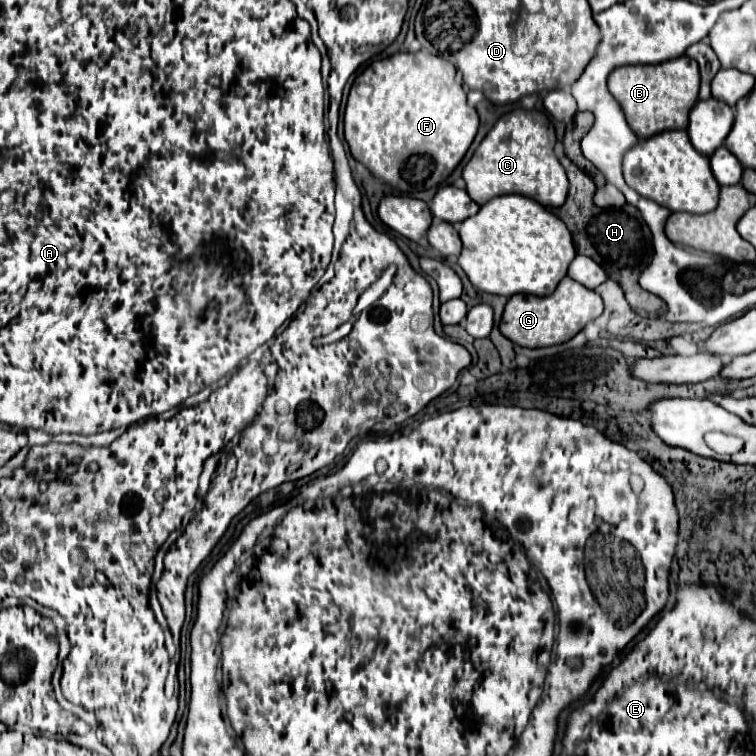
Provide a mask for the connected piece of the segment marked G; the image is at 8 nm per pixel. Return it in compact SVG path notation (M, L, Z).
M565 277L557 289L547 297L535 297L517 293L511 297L505 305L505 313L501 319L501 333L511 339L515 345L521 347L551 347L569 341L575 337L589 321L595 321L603 313L603 301L599 295L581 283L573 281L571 277Z

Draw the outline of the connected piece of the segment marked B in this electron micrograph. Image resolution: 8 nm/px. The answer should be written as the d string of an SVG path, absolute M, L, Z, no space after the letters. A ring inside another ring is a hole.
M687 55L657 65L625 65L609 75L609 91L621 105L625 119L637 137L647 139L663 129L685 129L689 123L689 111L697 103L699 95L699 67L693 59L687 59Z

